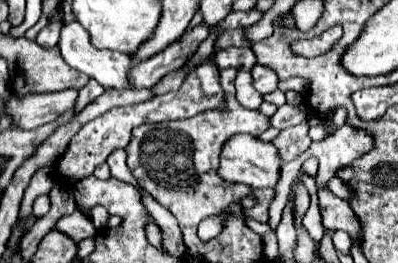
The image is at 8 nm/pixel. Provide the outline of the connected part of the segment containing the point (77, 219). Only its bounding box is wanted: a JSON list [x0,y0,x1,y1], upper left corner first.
[55,211,97,243]

